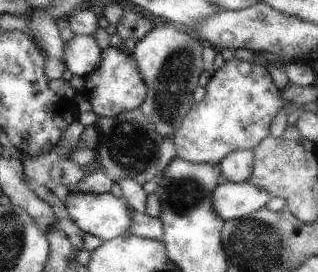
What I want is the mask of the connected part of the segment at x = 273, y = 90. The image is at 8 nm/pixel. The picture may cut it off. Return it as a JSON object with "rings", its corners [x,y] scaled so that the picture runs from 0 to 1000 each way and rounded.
{"rings":[[[730,213],[667,268],[648,346],[569,441],[550,518],[557,574],[613,599],[686,603],[726,559],[792,548],[846,493],[849,449],[896,368],[843,261],[792,224]]]}

